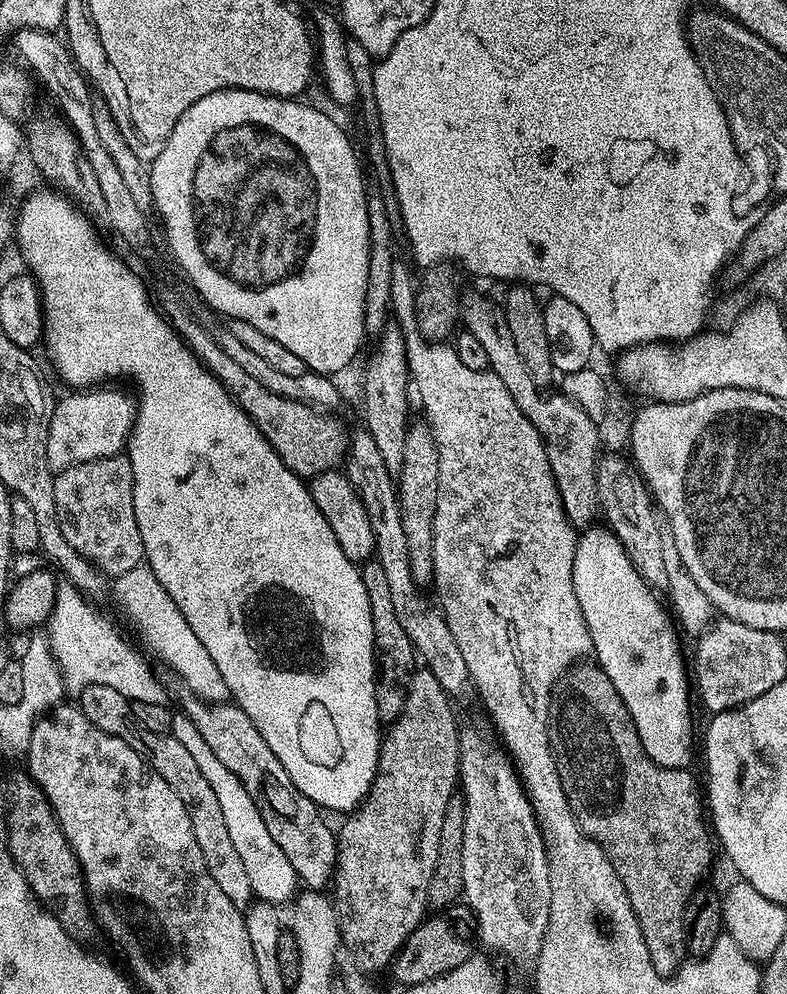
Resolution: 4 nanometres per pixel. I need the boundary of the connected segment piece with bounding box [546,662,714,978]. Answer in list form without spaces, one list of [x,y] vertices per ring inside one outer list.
[[[580,662],[564,673],[552,693],[552,704],[548,708],[546,727],[548,741],[552,744],[552,755],[555,756],[558,766],[558,778],[562,778],[562,790],[566,790],[566,798],[570,802],[570,810],[574,810],[574,818],[578,822],[578,826],[591,840],[602,845],[604,853],[608,855],[609,862],[612,863],[618,874],[618,878],[622,878],[622,886],[630,898],[630,906],[640,923],[642,938],[646,938],[646,950],[650,950],[650,962],[654,962],[654,970],[658,970],[658,974],[665,978],[676,975],[677,970],[680,969],[681,964],[685,963],[686,957],[689,955],[689,929],[686,927],[686,918],[684,922],[684,911],[688,908],[688,899],[691,898],[696,884],[703,882],[704,875],[707,874],[708,867],[712,864],[714,840],[710,835],[709,825],[706,823],[706,808],[702,803],[701,789],[700,792],[696,789],[696,780],[691,776],[691,771],[688,768],[663,768],[648,757],[638,738],[638,730],[630,718],[630,710],[626,710],[618,690],[614,690],[614,682],[610,682],[610,678],[606,678],[606,674],[595,663]]]

